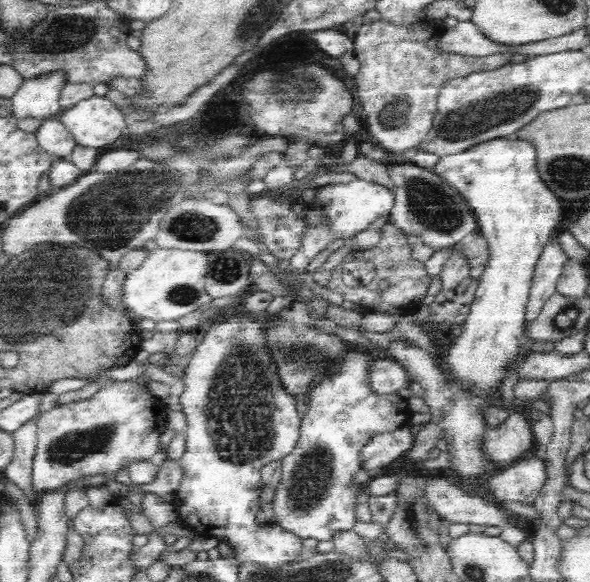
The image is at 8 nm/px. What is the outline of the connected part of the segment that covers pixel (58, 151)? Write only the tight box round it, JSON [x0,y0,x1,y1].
[35,117,76,159]

